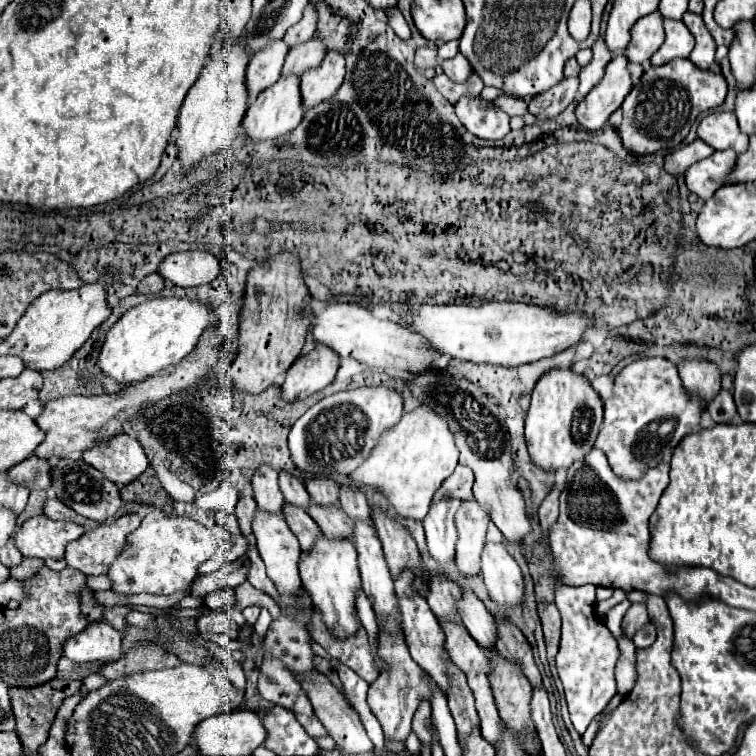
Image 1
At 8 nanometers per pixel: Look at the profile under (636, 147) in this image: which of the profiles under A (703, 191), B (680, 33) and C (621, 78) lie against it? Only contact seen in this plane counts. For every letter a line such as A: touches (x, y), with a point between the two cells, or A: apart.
A: apart
B: touches (670, 61)
C: touches (625, 96)

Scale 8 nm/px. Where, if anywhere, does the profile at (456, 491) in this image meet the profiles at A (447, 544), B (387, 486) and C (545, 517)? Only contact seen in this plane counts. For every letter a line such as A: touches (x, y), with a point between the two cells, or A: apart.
A: touches (448, 497)
B: touches (443, 481)
C: apart

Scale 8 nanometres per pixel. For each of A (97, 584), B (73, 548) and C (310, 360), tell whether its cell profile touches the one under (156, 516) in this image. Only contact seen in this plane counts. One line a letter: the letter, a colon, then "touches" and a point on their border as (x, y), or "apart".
A: touches (109, 581)
B: touches (124, 545)
C: apart

